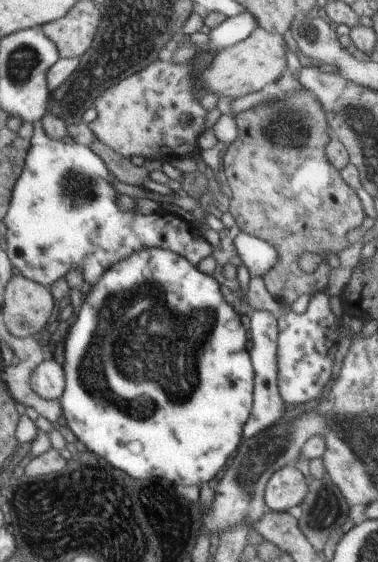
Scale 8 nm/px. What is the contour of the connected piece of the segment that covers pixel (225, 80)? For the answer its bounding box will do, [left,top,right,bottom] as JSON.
[199,26,288,99]

